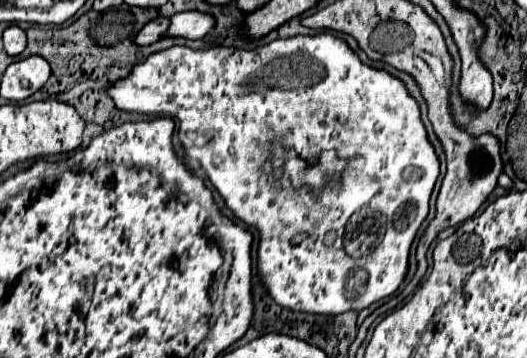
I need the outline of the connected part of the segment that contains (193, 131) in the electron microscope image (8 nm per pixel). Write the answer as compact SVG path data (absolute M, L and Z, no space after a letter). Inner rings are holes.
M331 33L313 37L299 35L297 43L289 43L289 39L275 39L273 43L251 51L235 47L209 47L199 51L189 47L171 47L153 53L145 63L135 65L131 75L117 81L107 93L123 111L155 114L157 109L157 113L175 115L179 119L179 139L187 157L193 157L205 169L213 187L241 221L255 223L259 227L259 273L277 305L291 311L339 315L351 309L361 311L371 303L393 295L403 283L411 243L427 217L429 197L435 187L435 179L439 177L439 159L433 145L427 141L427 131L419 117L419 105L407 93L405 85L387 71L363 65L343 39ZM301 125L325 129L325 135L319 135L319 145L315 145L313 151L303 153L305 161L317 161L319 153L327 149L327 139L333 139L329 149L341 145L343 157L347 157L349 151L349 167L343 171L339 191L327 207L321 207L319 203L313 213L311 209L299 209L295 213L295 199L289 199L293 197L293 191L287 185L283 185L283 191L273 195L273 181L269 179L269 173L263 171L263 163L273 159L269 145L271 135L295 135L295 129L301 129ZM297 233L305 233L305 239L301 243L291 243ZM351 267L367 271L365 289L355 299L345 295L345 283Z

